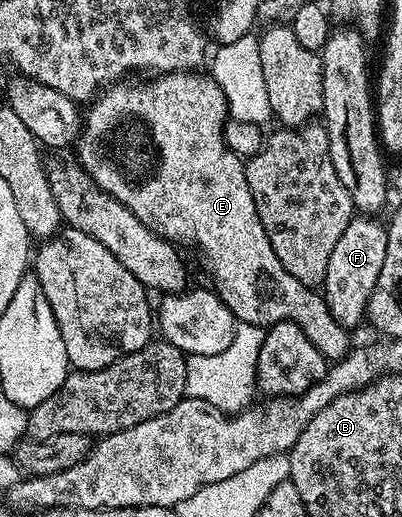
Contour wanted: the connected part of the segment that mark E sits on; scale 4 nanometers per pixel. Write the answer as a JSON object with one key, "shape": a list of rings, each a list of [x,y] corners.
{"shape":[[[185,71],[182,73],[166,73],[162,79],[144,79],[141,85],[124,85],[125,83],[113,83],[103,90],[87,106],[86,112],[82,117],[83,129],[78,138],[78,144],[75,146],[74,152],[78,156],[78,164],[87,171],[90,179],[94,179],[94,183],[102,191],[106,191],[114,199],[118,199],[118,203],[125,205],[130,212],[143,225],[147,225],[148,230],[157,233],[159,237],[166,241],[175,243],[177,246],[197,245],[200,253],[204,256],[204,265],[208,268],[208,273],[212,276],[211,284],[214,286],[215,292],[226,303],[226,307],[232,309],[232,313],[236,316],[237,322],[245,321],[251,325],[259,325],[267,327],[269,325],[277,325],[283,321],[295,321],[298,327],[302,327],[302,331],[306,335],[306,339],[310,339],[310,343],[314,343],[314,347],[323,355],[325,362],[335,363],[347,357],[353,348],[354,342],[351,341],[349,330],[344,329],[334,319],[334,315],[330,315],[330,307],[324,302],[323,296],[315,288],[303,285],[298,279],[294,279],[294,275],[290,275],[290,271],[286,271],[286,267],[282,267],[282,263],[274,255],[274,247],[270,247],[270,239],[266,235],[266,227],[262,227],[262,219],[258,219],[258,211],[254,203],[254,195],[250,195],[250,187],[246,183],[246,171],[244,170],[245,162],[237,155],[224,141],[224,126],[229,120],[228,104],[222,95],[222,91],[218,87],[218,83],[212,80],[211,76],[204,75],[196,71]]]}

